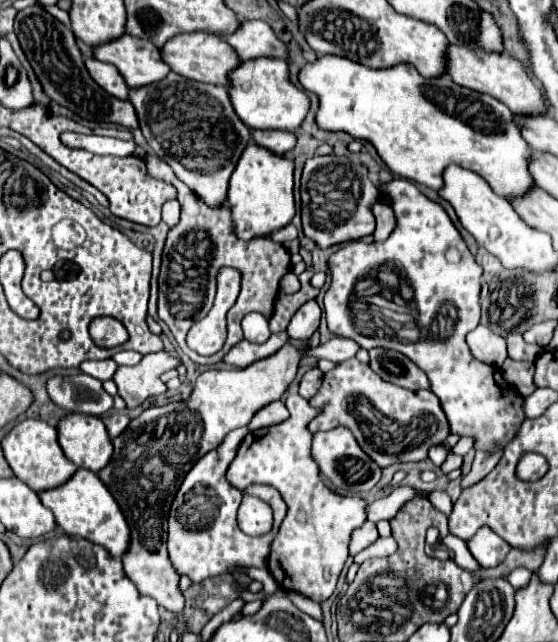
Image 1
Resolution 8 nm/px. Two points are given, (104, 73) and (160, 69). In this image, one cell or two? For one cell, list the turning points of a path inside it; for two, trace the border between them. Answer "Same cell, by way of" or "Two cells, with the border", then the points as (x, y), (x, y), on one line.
Two cells, with the border (94, 56), (101, 62), (108, 62), (116, 66), (130, 90)

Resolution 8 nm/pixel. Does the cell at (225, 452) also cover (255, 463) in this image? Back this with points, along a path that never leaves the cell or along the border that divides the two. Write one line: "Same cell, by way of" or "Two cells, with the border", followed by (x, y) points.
Two cells, with the border (250, 432), (243, 438), (237, 450), (237, 455), (226, 473), (227, 480), (233, 485)

